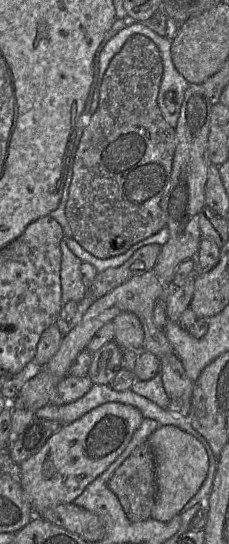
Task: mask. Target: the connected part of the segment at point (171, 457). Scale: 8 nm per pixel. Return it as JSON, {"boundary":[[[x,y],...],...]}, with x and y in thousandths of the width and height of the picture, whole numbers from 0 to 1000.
{"boundary":[[[755,781],[694,783],[642,807],[677,846],[681,915],[659,952],[734,960],[865,904],[908,869],[908,838],[869,809]]]}

